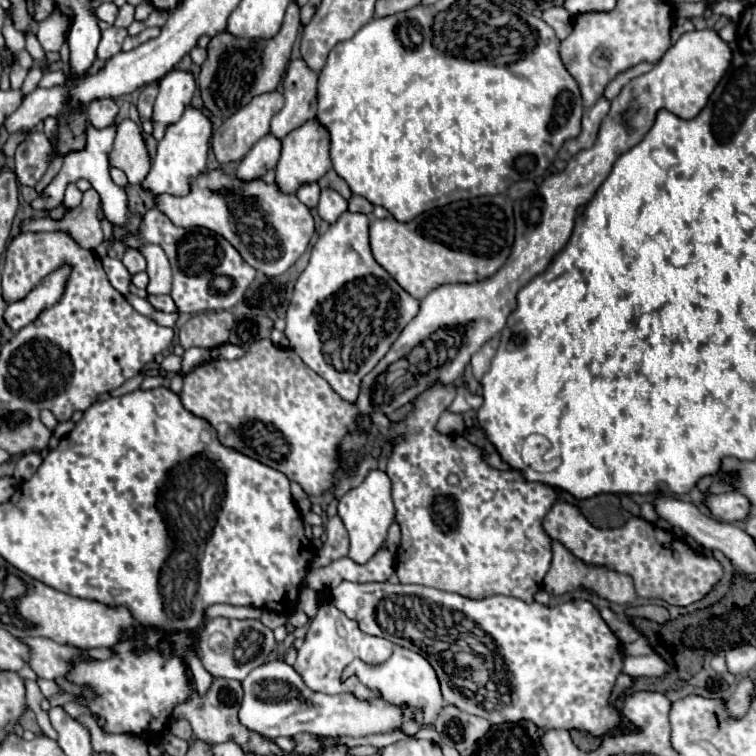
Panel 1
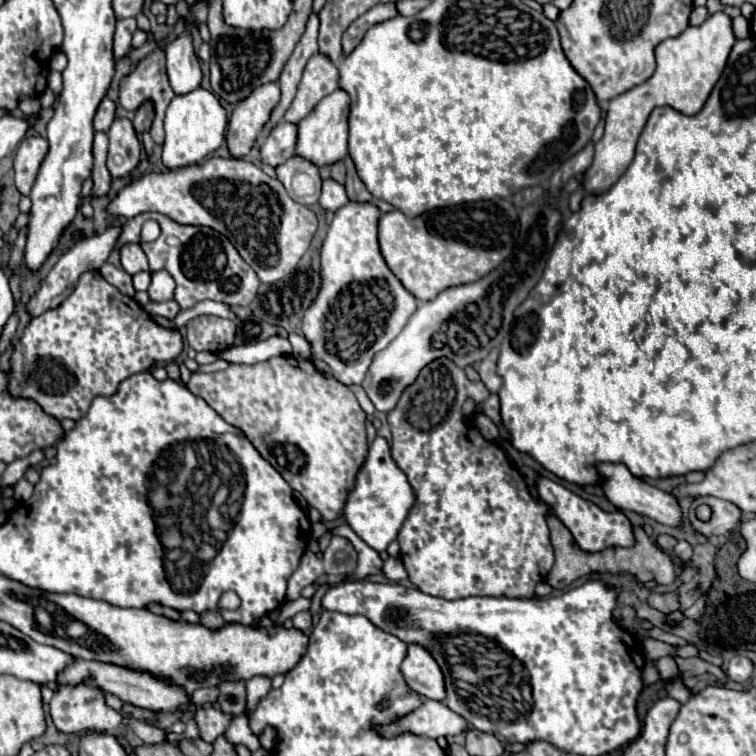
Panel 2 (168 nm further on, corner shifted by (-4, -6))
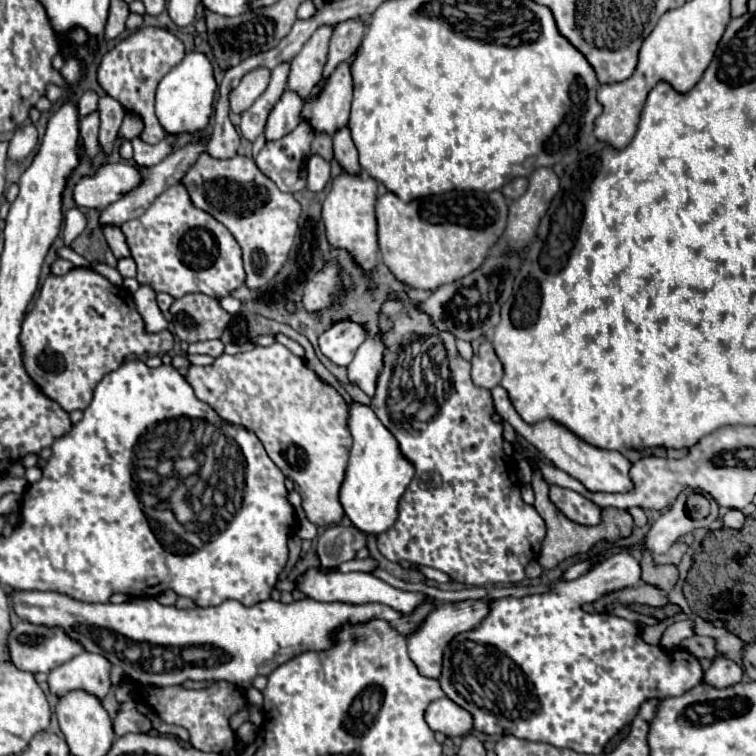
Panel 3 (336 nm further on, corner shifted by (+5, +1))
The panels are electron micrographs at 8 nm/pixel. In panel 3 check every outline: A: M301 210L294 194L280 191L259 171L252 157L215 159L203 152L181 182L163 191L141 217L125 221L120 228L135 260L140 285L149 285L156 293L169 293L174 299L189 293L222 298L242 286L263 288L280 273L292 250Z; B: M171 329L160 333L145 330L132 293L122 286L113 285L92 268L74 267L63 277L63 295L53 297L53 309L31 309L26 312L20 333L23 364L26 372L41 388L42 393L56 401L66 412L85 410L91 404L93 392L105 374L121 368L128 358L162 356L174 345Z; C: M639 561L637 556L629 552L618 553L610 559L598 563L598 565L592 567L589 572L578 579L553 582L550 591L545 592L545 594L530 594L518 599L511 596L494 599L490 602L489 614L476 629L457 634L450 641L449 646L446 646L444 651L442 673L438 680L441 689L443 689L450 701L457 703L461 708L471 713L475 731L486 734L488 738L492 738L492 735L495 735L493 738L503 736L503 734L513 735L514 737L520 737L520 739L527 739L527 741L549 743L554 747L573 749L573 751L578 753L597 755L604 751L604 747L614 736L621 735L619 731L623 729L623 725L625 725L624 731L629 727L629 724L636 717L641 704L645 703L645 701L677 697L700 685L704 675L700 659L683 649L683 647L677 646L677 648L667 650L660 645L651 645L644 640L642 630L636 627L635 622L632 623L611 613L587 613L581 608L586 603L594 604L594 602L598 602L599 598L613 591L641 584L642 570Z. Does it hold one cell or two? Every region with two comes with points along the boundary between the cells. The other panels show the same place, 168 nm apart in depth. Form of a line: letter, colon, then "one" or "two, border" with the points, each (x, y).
A: two, border (181, 181), (190, 200), (197, 207), (210, 212), (236, 240), (241, 249), (244, 285)
B: one
C: one

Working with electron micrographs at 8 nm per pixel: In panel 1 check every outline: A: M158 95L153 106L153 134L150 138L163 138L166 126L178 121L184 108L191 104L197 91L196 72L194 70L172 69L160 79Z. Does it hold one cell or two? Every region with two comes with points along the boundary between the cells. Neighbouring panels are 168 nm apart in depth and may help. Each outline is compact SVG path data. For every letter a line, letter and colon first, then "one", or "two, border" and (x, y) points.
A: one

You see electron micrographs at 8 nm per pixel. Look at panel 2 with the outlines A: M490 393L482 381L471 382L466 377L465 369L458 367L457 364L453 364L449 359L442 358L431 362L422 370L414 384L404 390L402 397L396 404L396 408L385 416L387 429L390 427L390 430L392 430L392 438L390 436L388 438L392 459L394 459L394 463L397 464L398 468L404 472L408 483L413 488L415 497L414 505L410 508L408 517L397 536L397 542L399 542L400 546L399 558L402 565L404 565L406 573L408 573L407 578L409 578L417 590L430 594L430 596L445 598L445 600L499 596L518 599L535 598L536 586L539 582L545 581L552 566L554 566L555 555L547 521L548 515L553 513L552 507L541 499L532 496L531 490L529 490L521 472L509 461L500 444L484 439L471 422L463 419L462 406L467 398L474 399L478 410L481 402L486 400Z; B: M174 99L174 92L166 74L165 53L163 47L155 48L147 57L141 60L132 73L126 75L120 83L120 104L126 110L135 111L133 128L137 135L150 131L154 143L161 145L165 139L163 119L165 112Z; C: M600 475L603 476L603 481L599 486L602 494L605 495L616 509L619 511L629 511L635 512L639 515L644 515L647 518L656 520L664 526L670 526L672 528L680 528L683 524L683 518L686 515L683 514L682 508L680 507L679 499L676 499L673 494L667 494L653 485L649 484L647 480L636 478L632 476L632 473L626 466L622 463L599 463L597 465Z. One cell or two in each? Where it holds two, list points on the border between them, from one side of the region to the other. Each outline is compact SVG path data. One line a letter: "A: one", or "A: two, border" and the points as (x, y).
A: one
B: two, border (135, 111), (147, 99), (153, 103), (154, 114), (149, 130)
C: one

